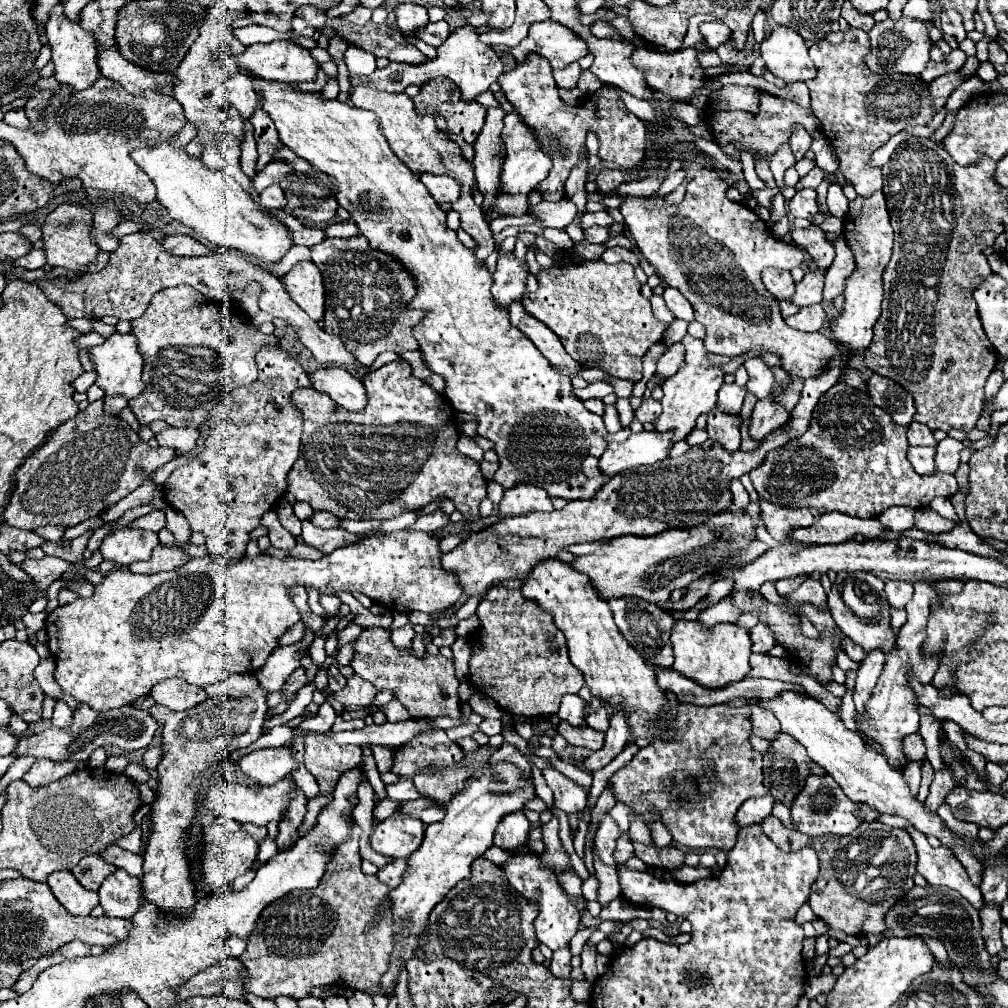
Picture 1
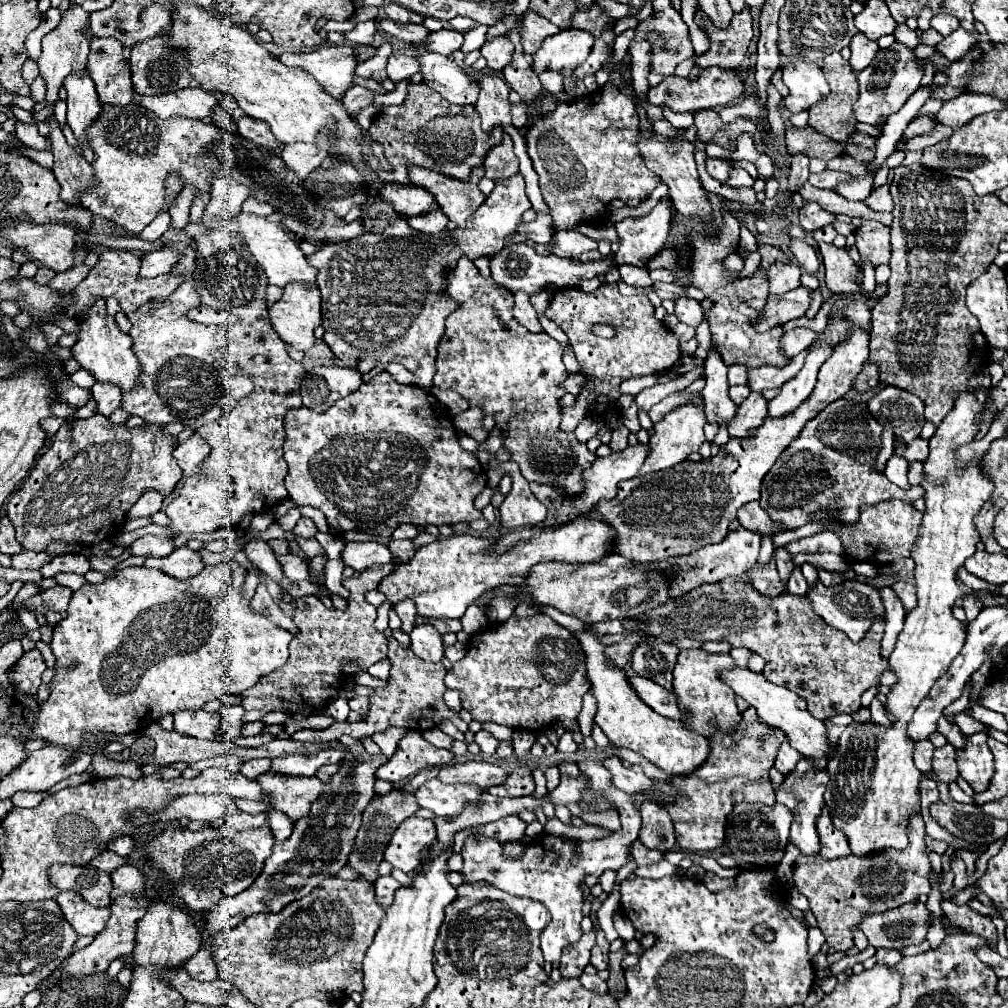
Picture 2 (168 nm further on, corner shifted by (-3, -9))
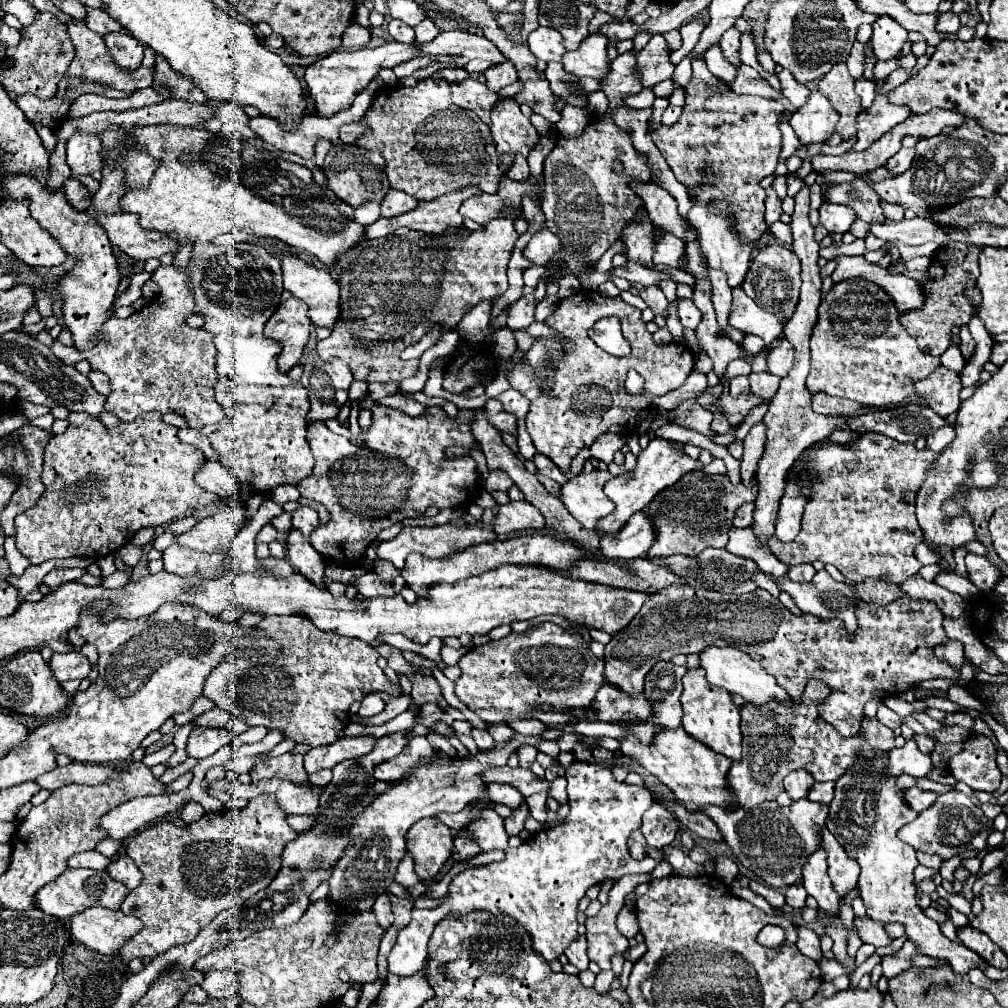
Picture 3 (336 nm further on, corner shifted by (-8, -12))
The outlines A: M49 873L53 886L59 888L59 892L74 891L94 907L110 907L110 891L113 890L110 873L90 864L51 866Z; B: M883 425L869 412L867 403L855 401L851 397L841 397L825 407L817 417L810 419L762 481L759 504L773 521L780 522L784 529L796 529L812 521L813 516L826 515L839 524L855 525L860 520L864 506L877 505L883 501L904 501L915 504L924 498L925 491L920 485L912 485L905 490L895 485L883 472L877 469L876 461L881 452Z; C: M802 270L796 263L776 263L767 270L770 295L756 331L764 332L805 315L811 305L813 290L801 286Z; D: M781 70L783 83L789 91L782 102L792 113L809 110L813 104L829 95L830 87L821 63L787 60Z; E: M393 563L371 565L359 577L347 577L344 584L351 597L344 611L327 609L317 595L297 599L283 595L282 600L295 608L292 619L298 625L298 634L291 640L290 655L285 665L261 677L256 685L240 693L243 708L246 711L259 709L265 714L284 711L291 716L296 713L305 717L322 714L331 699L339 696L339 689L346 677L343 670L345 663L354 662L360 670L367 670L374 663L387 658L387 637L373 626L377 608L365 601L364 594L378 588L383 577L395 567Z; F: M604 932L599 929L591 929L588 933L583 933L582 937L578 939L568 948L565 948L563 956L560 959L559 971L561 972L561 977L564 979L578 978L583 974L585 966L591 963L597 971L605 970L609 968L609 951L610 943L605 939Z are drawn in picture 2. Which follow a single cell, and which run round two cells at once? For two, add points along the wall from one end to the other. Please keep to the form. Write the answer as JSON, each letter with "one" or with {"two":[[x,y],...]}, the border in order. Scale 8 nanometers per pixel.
{"A":"one","B":"one","C":{"two":[[800,286],[779,294],[770,294]]},"D":"one","E":"one","F":{"two":[[597,929],[595,931],[595,940],[589,951],[590,962]]}}

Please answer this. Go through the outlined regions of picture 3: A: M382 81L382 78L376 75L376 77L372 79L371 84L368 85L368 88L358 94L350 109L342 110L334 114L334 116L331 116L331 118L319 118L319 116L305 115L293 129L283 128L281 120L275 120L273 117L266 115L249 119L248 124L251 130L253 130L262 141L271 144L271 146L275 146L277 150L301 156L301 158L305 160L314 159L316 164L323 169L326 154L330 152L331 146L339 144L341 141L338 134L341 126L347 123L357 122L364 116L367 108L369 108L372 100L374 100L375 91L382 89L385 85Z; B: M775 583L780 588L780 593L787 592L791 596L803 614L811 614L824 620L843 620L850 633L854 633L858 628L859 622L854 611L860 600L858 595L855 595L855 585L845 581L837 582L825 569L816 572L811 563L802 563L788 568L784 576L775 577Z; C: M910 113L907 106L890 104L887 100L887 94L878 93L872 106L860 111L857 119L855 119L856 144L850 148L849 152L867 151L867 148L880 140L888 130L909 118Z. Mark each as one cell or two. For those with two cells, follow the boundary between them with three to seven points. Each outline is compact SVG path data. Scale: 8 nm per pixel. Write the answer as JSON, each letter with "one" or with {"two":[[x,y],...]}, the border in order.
{"A":{"two":[[332,145],[322,137],[315,144],[314,158]]},"B":{"two":[[816,572],[810,579],[802,582],[791,579],[785,574]]},"C":"one"}

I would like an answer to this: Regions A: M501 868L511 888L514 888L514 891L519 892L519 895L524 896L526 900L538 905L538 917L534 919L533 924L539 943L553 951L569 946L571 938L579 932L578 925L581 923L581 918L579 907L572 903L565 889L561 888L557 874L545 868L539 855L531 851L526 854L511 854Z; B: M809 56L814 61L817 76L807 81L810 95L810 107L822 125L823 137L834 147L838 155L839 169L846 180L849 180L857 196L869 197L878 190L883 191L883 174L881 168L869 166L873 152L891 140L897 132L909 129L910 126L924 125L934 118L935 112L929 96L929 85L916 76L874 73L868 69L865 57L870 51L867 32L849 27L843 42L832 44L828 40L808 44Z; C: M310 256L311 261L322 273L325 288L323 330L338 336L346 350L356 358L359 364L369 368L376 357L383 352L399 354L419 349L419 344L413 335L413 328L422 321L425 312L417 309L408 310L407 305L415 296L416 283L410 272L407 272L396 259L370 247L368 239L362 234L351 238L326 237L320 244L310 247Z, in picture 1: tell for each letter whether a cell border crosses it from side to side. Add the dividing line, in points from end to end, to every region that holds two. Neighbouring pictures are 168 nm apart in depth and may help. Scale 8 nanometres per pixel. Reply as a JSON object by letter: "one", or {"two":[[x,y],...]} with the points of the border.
{"A":"one","B":"one","C":"one"}

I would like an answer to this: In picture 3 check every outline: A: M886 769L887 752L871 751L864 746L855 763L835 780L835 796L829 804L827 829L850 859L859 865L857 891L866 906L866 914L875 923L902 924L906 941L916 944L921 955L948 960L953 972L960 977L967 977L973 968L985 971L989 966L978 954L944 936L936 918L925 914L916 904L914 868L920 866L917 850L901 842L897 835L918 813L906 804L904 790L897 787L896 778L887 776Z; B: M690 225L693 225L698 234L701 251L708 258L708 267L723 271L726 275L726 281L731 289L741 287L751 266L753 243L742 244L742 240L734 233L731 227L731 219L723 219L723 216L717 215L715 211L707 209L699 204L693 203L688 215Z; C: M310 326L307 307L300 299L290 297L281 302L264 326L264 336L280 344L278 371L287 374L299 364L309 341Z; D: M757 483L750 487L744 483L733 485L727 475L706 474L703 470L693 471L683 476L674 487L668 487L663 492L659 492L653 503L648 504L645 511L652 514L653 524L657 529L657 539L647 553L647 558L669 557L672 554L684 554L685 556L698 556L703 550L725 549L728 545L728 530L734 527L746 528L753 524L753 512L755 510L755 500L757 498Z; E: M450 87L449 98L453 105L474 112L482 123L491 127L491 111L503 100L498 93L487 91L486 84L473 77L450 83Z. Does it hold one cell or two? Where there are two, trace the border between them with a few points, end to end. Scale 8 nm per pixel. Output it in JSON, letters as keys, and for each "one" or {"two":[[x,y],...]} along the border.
{"A":"one","B":"one","C":"one","D":{"two":[[754,502],[747,501],[735,511],[731,522],[733,524]]},"E":"one"}

